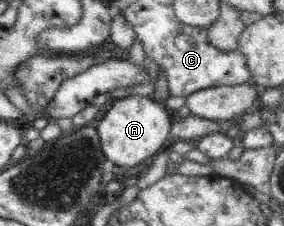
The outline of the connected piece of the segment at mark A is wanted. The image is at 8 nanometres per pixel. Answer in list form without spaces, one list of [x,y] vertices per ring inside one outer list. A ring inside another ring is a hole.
[[[120,93],[110,103],[110,108],[104,112],[104,118],[96,126],[104,156],[115,165],[126,169],[144,162],[147,157],[158,152],[158,148],[164,146],[166,138],[170,136],[169,113],[170,110],[157,103],[155,98]]]

